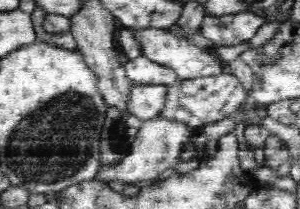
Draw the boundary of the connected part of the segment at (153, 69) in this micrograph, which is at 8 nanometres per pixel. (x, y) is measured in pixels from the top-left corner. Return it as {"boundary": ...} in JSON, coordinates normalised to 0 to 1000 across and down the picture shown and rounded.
{"boundary":[[[480,258],[417,301],[420,354],[453,402],[567,407],[590,383],[580,335],[493,282]]]}

